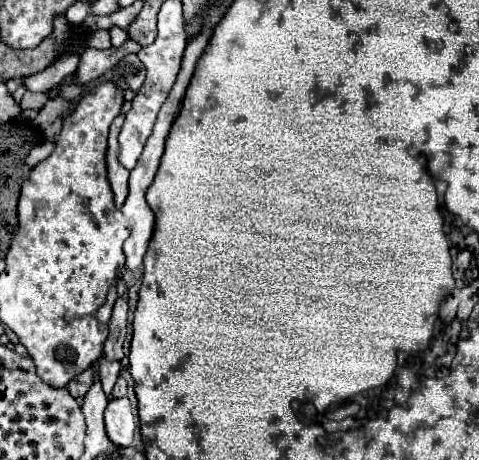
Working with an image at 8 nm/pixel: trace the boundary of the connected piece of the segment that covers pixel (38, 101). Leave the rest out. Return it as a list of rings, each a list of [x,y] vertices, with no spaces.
[[[26,90],[24,98],[22,98],[22,110],[28,110],[28,108],[34,108],[34,110],[40,110],[44,104],[46,104],[48,96],[46,94],[40,94],[40,92],[30,92]]]

